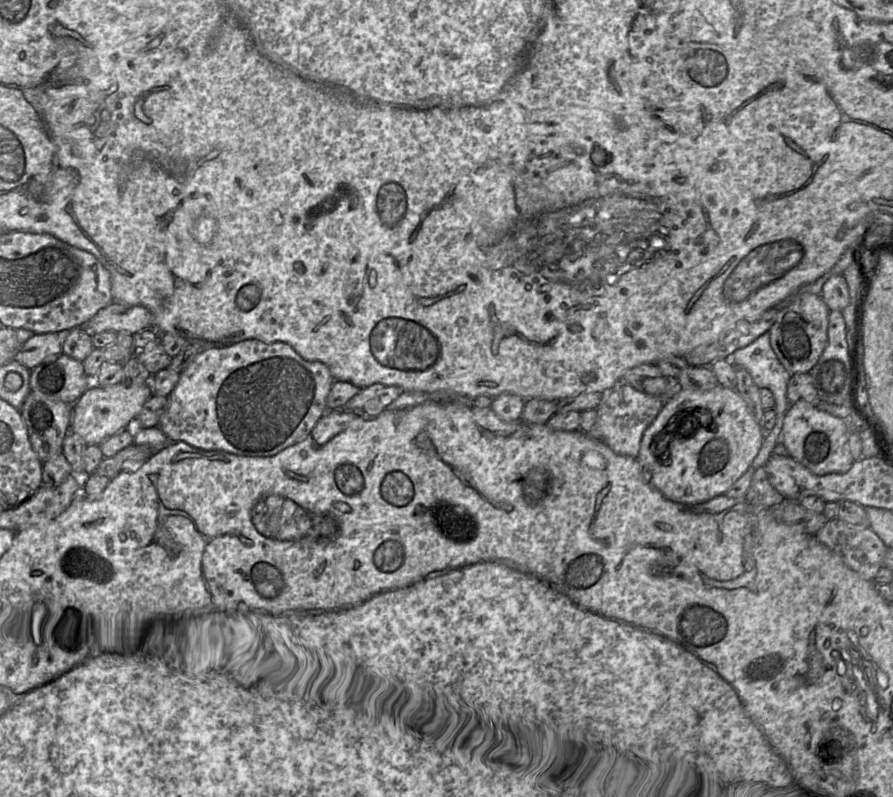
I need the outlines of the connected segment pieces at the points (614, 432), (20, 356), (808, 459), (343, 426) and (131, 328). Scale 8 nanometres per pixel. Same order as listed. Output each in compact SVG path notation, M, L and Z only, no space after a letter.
M621 383L609 392L603 393L602 400L596 407L597 420L591 430L586 433L591 437L604 442L615 453L636 458L639 454L643 433L656 419L664 404L664 398L648 394L644 392L642 388L636 388L629 384Z
M58 333L34 334L22 344L15 360L32 370L46 359L61 354L62 344Z
M807 402L791 404L781 432L789 456L818 476L846 473L855 462L849 446L846 422Z
M344 409L327 410L316 423L310 436L317 445L324 445L337 434L346 430L359 417L366 417L366 415Z
M113 300L80 327L91 337L103 331L134 334L152 327L152 314L143 306Z

